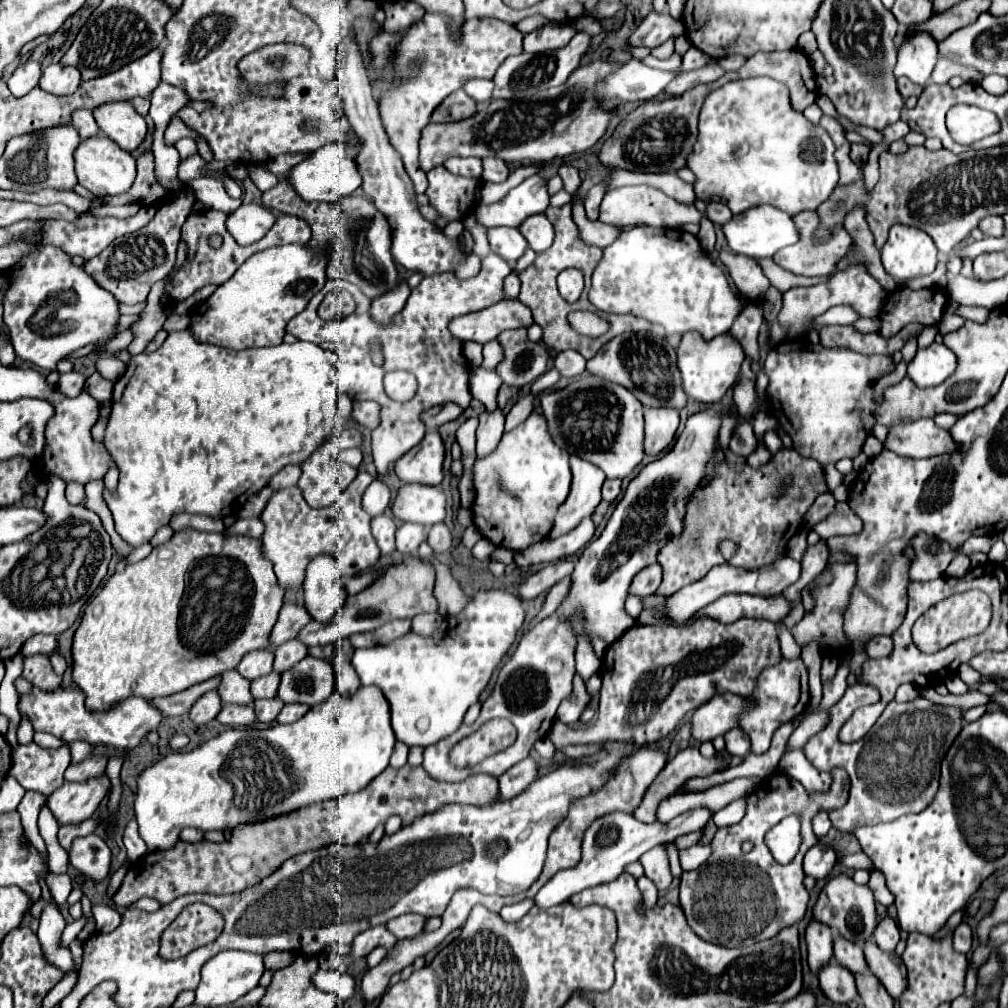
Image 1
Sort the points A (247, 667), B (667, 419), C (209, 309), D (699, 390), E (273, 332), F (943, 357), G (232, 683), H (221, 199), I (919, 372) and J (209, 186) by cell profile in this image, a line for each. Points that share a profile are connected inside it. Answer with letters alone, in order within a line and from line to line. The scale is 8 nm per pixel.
A
B
C E
D
F I
G
H J

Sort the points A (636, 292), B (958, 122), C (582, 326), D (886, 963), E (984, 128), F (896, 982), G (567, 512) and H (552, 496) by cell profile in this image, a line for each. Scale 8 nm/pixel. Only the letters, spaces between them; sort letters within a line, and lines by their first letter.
A
B E
C
D F
G
H

